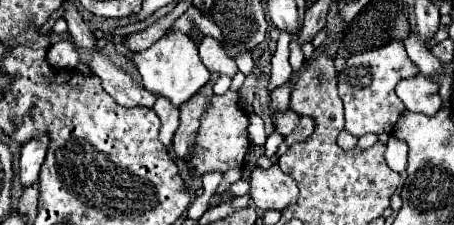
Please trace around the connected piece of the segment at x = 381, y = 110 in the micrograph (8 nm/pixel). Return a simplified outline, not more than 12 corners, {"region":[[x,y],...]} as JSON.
{"region":[[402,41],[346,61],[338,93],[346,131],[390,133],[394,93],[418,67]]}

